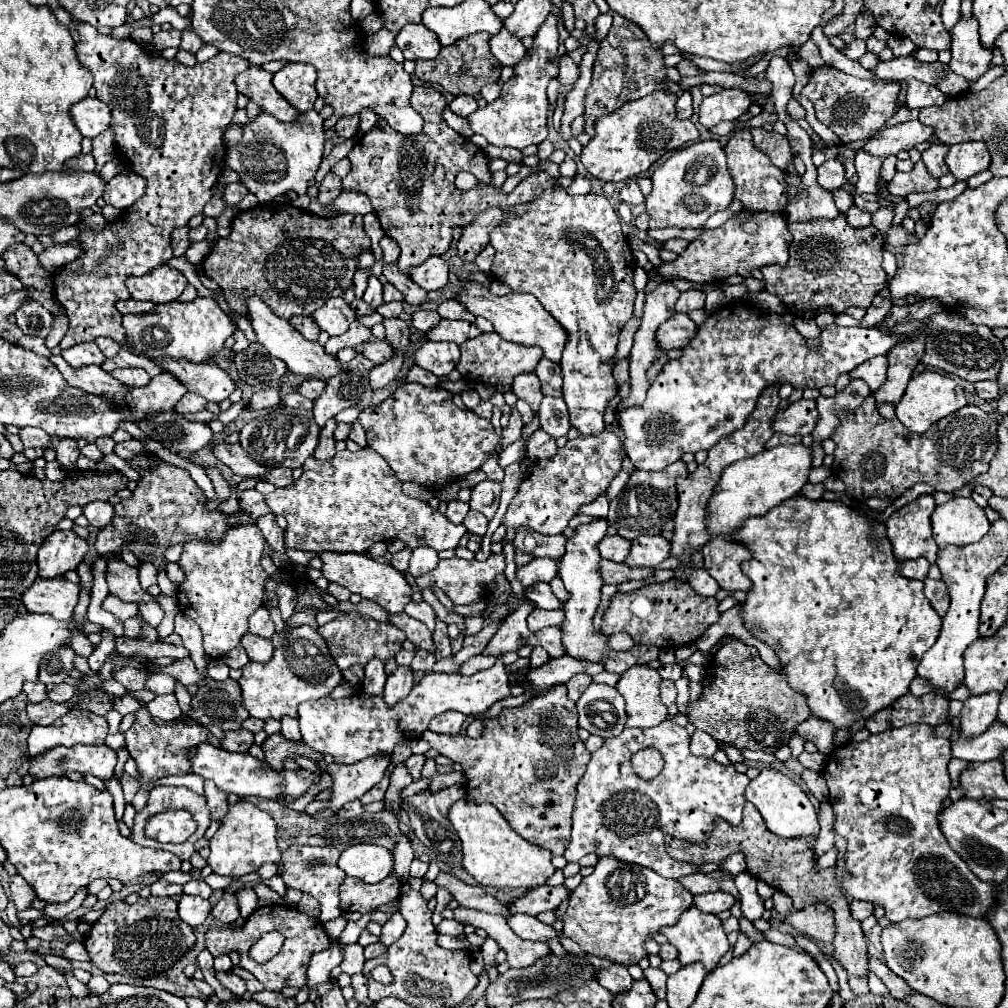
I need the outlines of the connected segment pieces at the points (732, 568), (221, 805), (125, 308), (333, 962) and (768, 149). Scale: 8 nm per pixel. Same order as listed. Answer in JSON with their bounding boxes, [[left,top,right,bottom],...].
[[703,538,751,590],[205,780,227,822],[115,298,155,314],[307,946,341,1002],[751,128,793,170]]

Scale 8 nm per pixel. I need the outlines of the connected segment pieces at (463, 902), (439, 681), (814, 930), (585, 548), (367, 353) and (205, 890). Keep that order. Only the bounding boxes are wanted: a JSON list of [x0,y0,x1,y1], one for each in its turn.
[[435,872,511,918],[299,658,511,764],[783,904,835,942],[559,518,661,674],[363,340,393,364],[183,880,213,898]]

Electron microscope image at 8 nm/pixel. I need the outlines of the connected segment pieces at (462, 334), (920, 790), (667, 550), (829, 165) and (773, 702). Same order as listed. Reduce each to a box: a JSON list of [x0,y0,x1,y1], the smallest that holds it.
[[427,320,481,344],[823,724,999,922],[625,536,671,568],[817,160,845,190],[687,638,811,754]]

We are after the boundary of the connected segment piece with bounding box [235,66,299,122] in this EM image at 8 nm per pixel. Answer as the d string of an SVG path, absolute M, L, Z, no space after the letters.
M251 66L247 72L235 78L235 86L241 94L249 96L263 112L275 116L281 122L291 122L299 118L299 110L293 108L271 84L273 74L261 66Z

